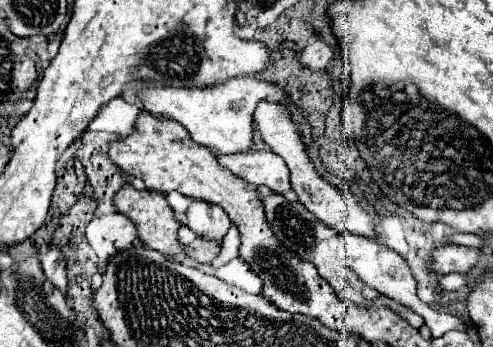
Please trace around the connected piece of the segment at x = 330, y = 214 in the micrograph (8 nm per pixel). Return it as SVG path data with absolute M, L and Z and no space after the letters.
M260 101L256 111L254 111L254 127L256 131L260 133L260 137L264 139L266 145L270 145L270 149L274 153L278 153L288 169L290 169L290 183L292 183L292 189L296 191L298 195L298 201L324 225L332 227L336 233L352 233L352 235L360 235L360 237L366 237L370 241L376 241L380 245L384 245L384 241L378 237L376 233L376 217L374 213L370 213L360 201L358 197L354 195L346 195L342 193L336 185L328 183L326 179L320 177L320 173L316 171L312 159L308 157L308 151L306 151L306 145L304 145L304 139L302 139L302 133L300 133L300 127L298 123L292 119L292 113L290 109L284 105L284 103L276 103L276 101Z

